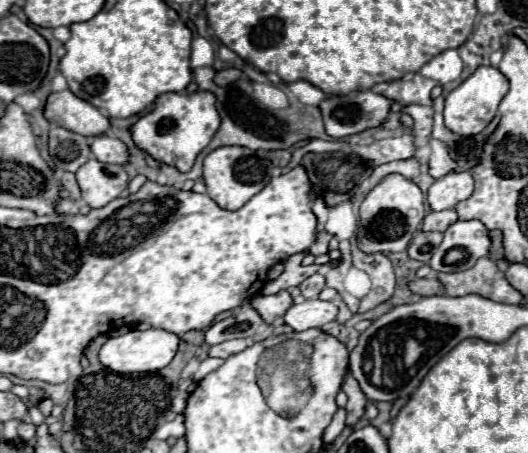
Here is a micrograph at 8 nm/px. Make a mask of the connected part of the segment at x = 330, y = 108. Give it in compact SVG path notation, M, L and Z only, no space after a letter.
M365 90L347 96L331 96L323 100L319 108L323 112L325 132L333 138L345 138L387 122L391 104L393 100L387 100L387 96Z

